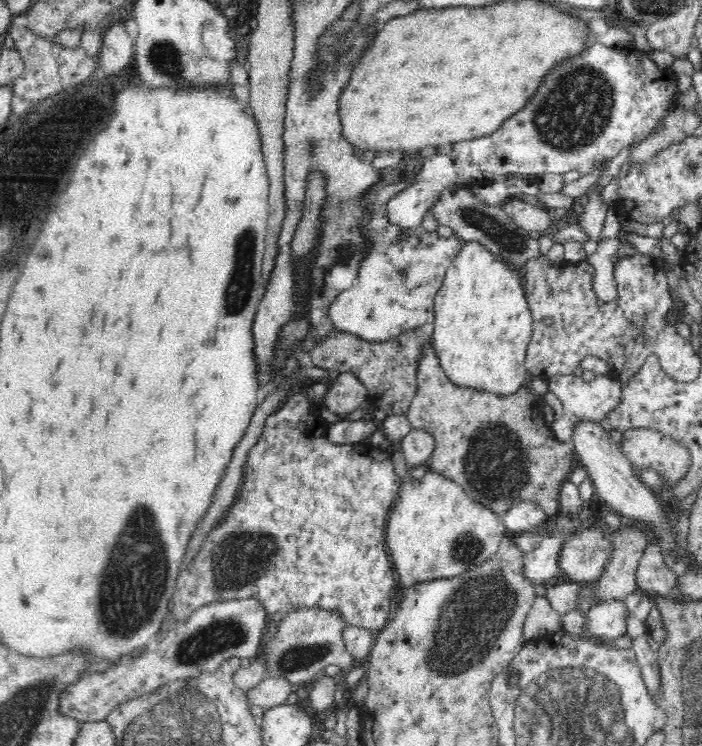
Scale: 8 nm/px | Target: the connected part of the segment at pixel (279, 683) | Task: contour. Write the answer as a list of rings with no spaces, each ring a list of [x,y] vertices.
[[[266,676],[256,686],[245,691],[246,703],[250,707],[260,706],[264,711],[272,706],[284,704],[292,690],[291,685],[284,677]]]

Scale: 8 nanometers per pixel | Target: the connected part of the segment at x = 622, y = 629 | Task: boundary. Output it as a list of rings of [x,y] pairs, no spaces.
[[[621,600],[604,601],[591,609],[587,623],[592,632],[605,636],[609,640],[622,638],[628,634],[631,615]]]

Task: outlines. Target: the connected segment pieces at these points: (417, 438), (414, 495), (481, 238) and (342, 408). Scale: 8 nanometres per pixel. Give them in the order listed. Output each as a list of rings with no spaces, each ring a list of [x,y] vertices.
[[[411,428],[406,436],[395,442],[395,445],[404,456],[408,468],[417,468],[428,465],[434,448],[434,439],[424,429]]]
[[[428,470],[420,480],[400,486],[397,499],[386,519],[385,546],[391,566],[398,574],[396,580],[407,589],[413,583],[449,579],[468,572],[470,567],[482,566],[499,549],[505,530],[501,516],[470,498],[456,481]]]
[[[447,188],[441,192],[441,197],[431,208],[435,218],[440,225],[450,226],[455,236],[458,236],[464,243],[473,242],[480,245],[481,248],[490,254],[497,256],[498,259],[516,269],[524,268],[530,265],[532,261],[544,263],[550,271],[554,269],[559,273],[564,267],[564,259],[551,260],[547,255],[540,252],[538,239],[532,236],[532,230],[524,230],[518,226],[508,215],[498,208],[498,205],[487,205],[486,203],[472,196],[470,190],[463,188]]]
[[[342,373],[327,388],[322,404],[334,416],[344,418],[358,410],[366,396],[364,386],[354,376]]]

